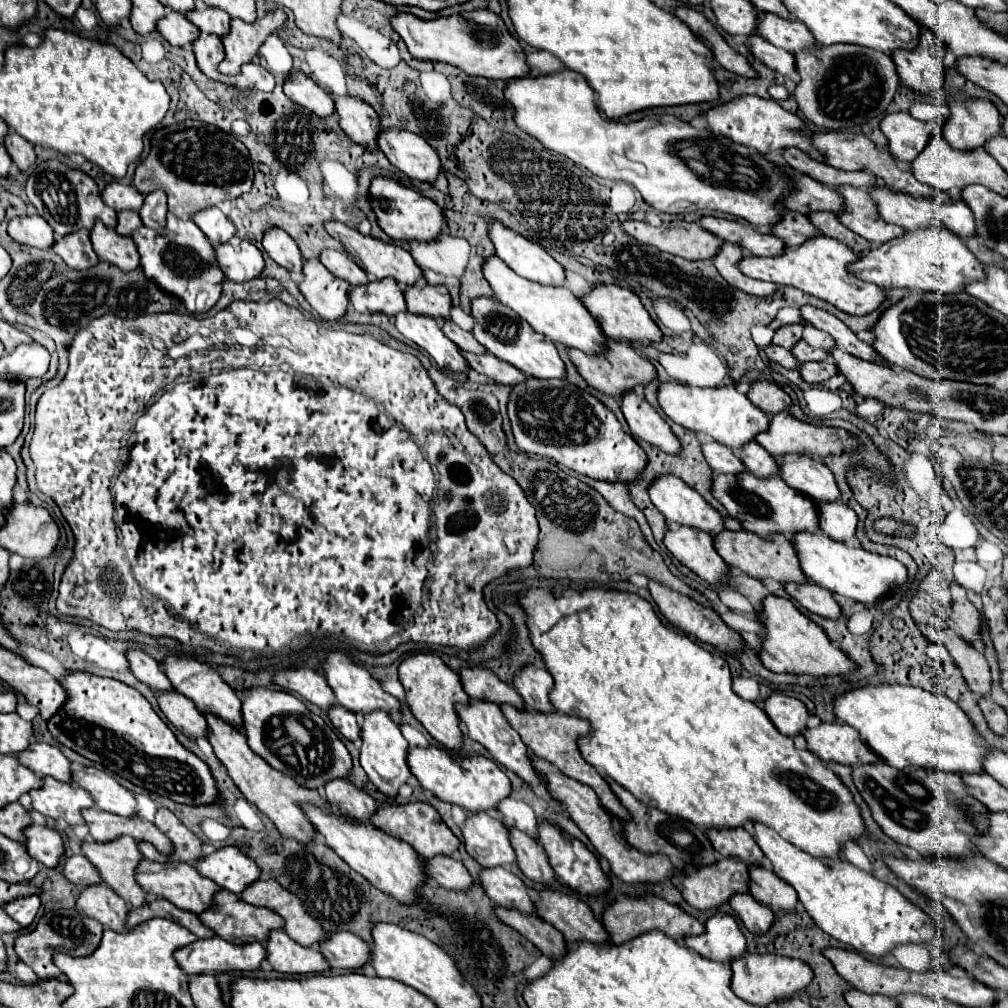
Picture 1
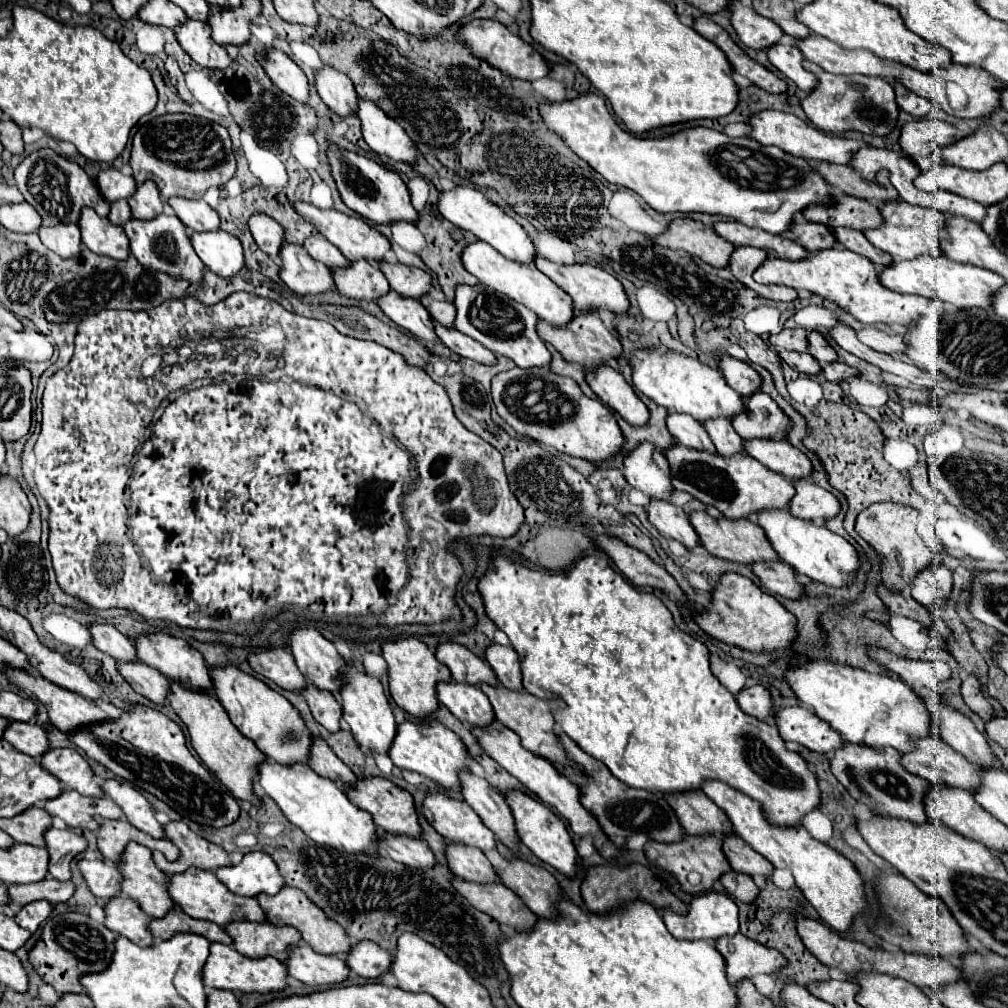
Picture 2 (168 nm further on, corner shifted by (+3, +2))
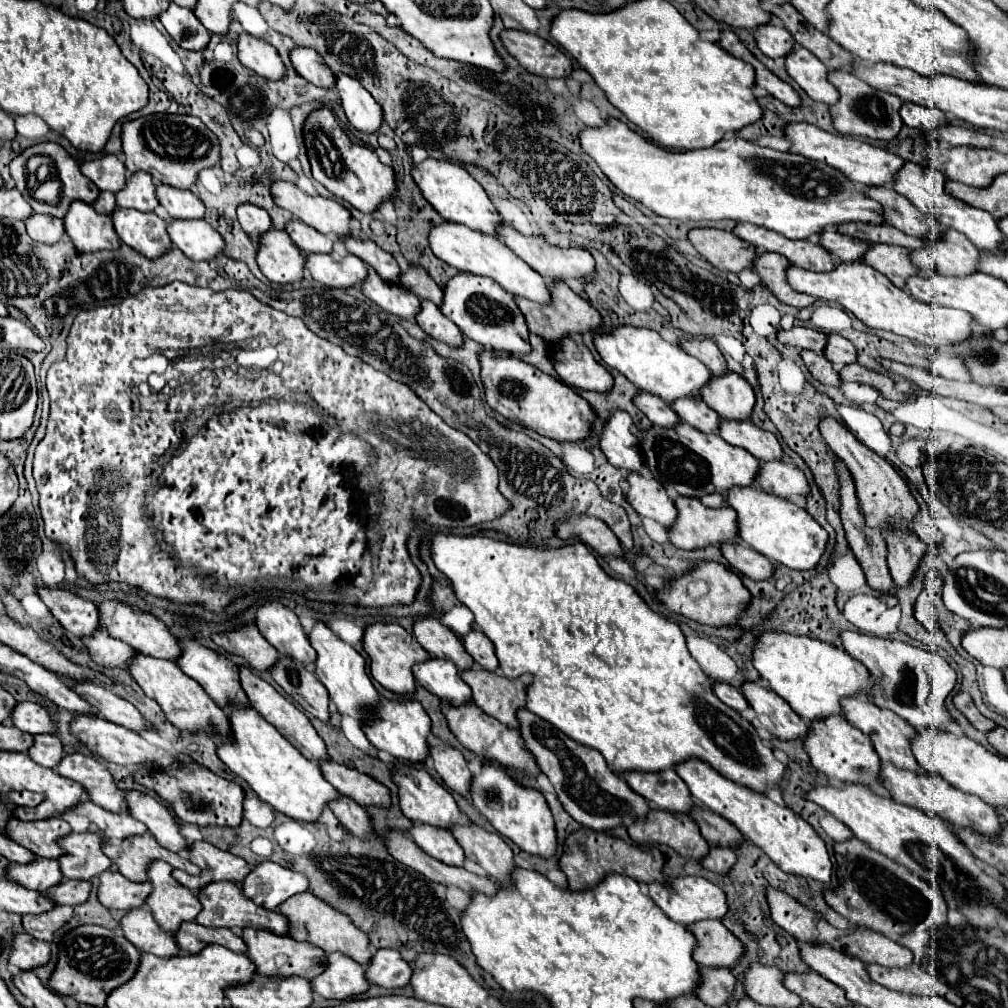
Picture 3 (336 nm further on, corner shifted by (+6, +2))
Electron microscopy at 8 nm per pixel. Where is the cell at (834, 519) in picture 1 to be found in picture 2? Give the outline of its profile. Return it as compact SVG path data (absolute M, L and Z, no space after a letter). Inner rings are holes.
M810 479L792 481L792 485L796 489L794 499L790 501L790 513L794 517L824 525L826 519L832 519L840 511L838 499Z

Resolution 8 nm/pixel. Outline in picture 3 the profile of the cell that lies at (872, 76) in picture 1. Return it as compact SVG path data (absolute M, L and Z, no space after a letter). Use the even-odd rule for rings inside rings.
M843 69L829 71L829 81L839 91L839 101L833 107L829 107L829 113L833 119L833 127L841 135L869 137L869 139L883 139L883 141L891 141L897 137L897 133L903 127L903 121L899 117L899 107L901 107L899 97L885 93L885 91L875 91L865 81L853 77L851 73L847 73Z

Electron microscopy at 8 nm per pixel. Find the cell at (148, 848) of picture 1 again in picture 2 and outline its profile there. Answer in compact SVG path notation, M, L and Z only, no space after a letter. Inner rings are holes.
M172 821L164 829L166 829L166 837L180 849L180 859L174 861L174 863L166 861L166 857L162 853L158 853L158 851L152 853L158 869L162 869L166 875L184 873L190 867L216 871L220 867L232 865L230 855L222 847L218 847L218 845L202 839L200 835L196 835L194 831L190 831L186 823Z

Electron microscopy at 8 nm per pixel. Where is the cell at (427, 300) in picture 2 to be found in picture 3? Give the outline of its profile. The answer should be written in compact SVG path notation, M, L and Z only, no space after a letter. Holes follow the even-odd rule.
M411 265L411 269L401 275L401 285L415 293L419 299L433 301L435 305L443 303L443 289L421 267Z

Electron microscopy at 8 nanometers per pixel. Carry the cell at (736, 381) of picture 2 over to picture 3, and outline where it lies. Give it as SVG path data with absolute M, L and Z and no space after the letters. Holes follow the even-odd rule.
M709 339L683 341L681 347L683 347L689 355L697 357L703 365L707 365L707 369L711 369L713 375L729 373L729 371L727 371L727 361L725 361L725 357L721 355L719 347L717 347L713 341L709 341Z

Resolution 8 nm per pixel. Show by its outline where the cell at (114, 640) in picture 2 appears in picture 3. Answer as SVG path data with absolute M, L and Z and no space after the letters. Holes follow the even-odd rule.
M39 589L39 597L51 609L55 619L79 639L89 637L101 627L99 609L91 601L85 601L63 589Z

